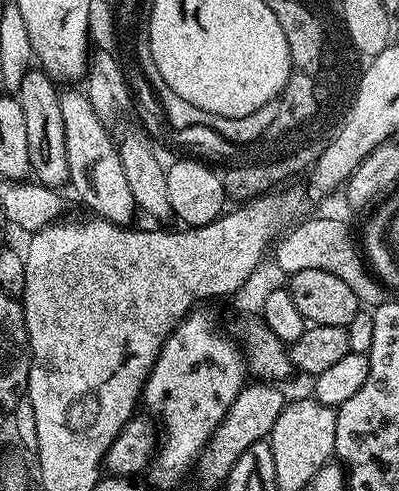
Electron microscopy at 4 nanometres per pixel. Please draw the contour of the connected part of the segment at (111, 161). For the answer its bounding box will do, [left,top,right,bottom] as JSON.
[59,87,136,226]

